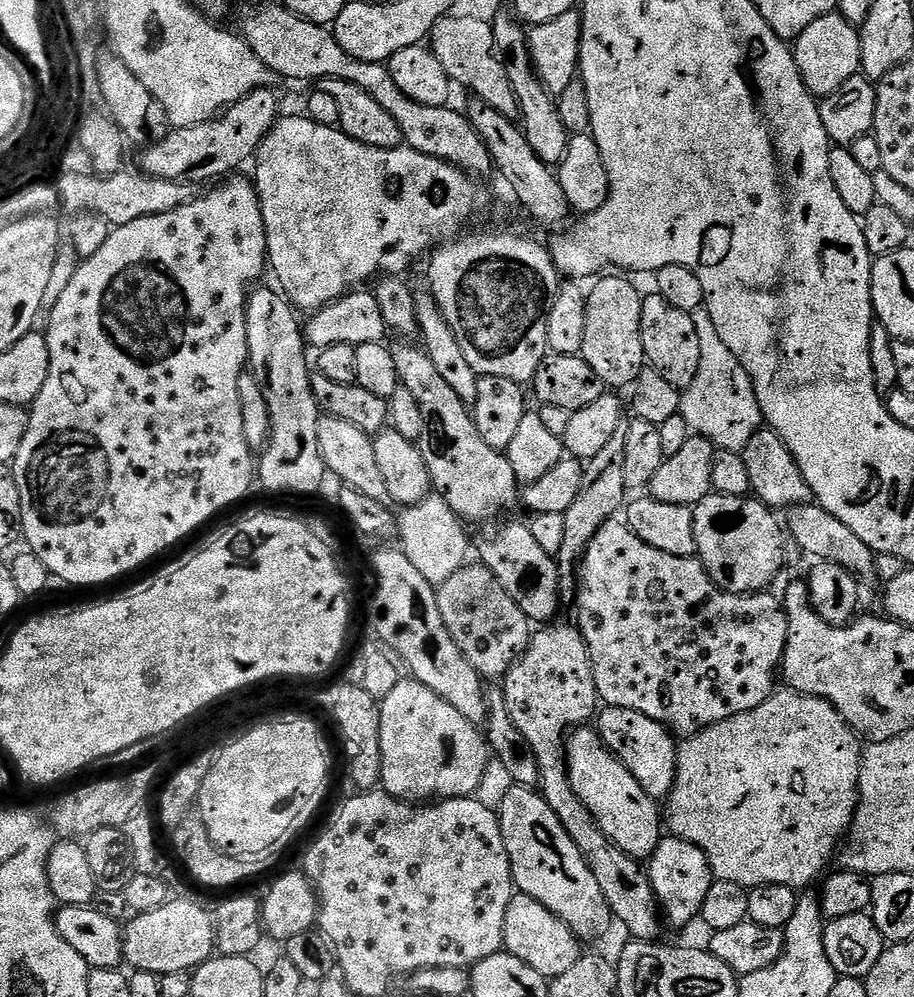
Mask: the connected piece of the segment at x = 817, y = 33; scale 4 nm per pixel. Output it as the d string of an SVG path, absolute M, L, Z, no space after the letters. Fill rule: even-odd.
M839 14L818 18L796 37L794 55L802 82L806 82L813 96L823 98L834 94L842 82L860 72L860 33L857 25Z

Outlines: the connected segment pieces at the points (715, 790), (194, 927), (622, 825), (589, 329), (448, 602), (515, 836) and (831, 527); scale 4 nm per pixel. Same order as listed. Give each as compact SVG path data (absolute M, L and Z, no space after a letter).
M777 690L762 706L754 710L746 710L734 718L726 718L726 722L718 722L701 732L695 732L679 745L676 757L678 770L674 778L674 786L666 798L666 828L671 835L682 838L694 846L698 846L708 856L715 879L734 882L746 889L773 884L774 886L790 886L797 890L803 888L827 866L837 855L842 841L847 837L848 829L856 813L856 802L860 799L860 758L862 740L853 732L842 714L828 700L817 696L807 696L791 690Z
M169 899L167 904L158 906L158 910L133 915L127 924L122 932L122 956L129 969L138 972L153 972L158 977L174 974L174 970L192 972L211 960L217 951L213 913L192 900Z
M581 726L569 735L566 741L566 755L568 758L568 777L570 784L574 786L574 794L582 798L582 806L590 810L594 822L606 834L606 838L618 850L622 850L627 856L633 856L641 862L647 861L653 854L662 839L662 808L657 801L651 800L638 786L638 778L630 774L616 755L602 742L599 731L592 726Z
M608 274L597 279L591 289L586 292L586 336L582 338L582 350L580 355L586 362L590 362L590 370L602 378L605 386L612 390L627 389L635 384L638 374L646 367L644 351L642 350L642 338L640 337L640 319L642 318L642 292L639 292L628 279L620 274Z
M472 562L458 569L436 588L436 597L438 610L442 610L442 622L446 622L446 630L450 630L450 638L458 642L458 650L462 650L466 662L470 662L485 681L499 681L527 650L533 625L528 616L522 614L518 602L506 594L502 582L498 582L483 564Z
M515 786L502 799L498 815L512 867L513 885L562 918L581 941L598 939L614 917L598 887L598 878L594 878L594 870L590 870L586 858L582 858L582 850L578 850L574 838L570 838L566 826L558 822L558 814L550 810L535 787Z
M813 502L787 509L786 528L791 539L792 536L796 539L797 546L813 556L813 561L842 566L861 585L867 586L875 582L877 553L873 552L870 546L866 546L866 542L862 542L862 538L858 538L858 534L854 534L850 526L838 522L834 514L830 514L819 504Z

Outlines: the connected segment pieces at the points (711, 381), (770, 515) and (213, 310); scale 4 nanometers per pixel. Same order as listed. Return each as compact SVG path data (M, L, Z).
M699 308L692 313L694 326L698 330L698 338L702 346L702 354L698 357L698 374L694 374L694 382L683 389L680 397L680 415L686 422L689 433L706 438L713 448L721 452L743 453L746 442L754 438L754 434L764 424L764 415L758 406L758 394L754 392L754 382L750 382L750 374L738 362L738 358L718 338L718 330L710 318L708 309Z
M713 494L692 508L696 556L722 590L762 592L773 587L784 564L784 536L786 540L781 517L776 516L773 509L748 496Z
M232 174L216 186L213 192L197 195L186 206L178 206L178 210L113 227L102 250L78 264L74 278L67 283L62 298L58 299L50 314L47 333L50 374L46 374L42 394L38 394L30 406L26 438L22 438L22 446L18 446L18 454L10 467L22 502L22 540L28 543L25 544L27 551L38 554L38 558L46 562L46 570L55 579L57 576L80 588L108 584L150 563L155 556L162 555L179 540L186 539L195 528L202 527L211 516L238 503L251 490L252 480L254 484L257 479L257 457L253 449L242 442L244 431L238 382L240 375L249 367L246 342L248 298L250 289L257 283L255 280L266 272L268 243L255 183L251 179L243 180L240 174Z

